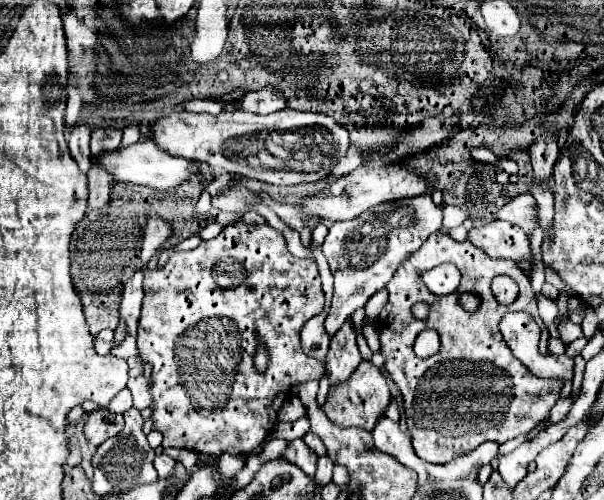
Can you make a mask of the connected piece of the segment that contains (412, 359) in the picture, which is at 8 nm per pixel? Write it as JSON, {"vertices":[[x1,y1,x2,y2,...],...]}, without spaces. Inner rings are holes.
{"vertices":[[434,233,418,251,400,263,400,269,388,281,386,289,390,291,390,297,374,327,380,333,380,351,386,357,384,369,404,399,406,423,412,435,414,451,418,457,424,457,424,461,446,463,476,449,484,441,492,439,504,443,506,439,520,437,536,427,548,415,548,409,552,409,558,401,564,381,534,377,534,373,530,373,524,363,512,355,498,329,506,309,528,311,542,329,540,351,542,355,550,355,550,333,538,317,538,297,530,285,530,277,520,271,514,261,492,259,468,239,458,243,450,235],[434,263,454,263,458,267,461,279,456,293,434,295,424,285,422,273,432,269],[496,269,500,269,500,275,508,275,520,285,520,295,510,307,500,305,490,291],[467,291,482,297,482,307,474,315,468,315,458,303,460,293],[420,301,430,303,430,311,424,321,418,321,412,315,412,305],[424,329,436,329,442,341,440,353,428,359,420,359,412,351,414,339]]}

